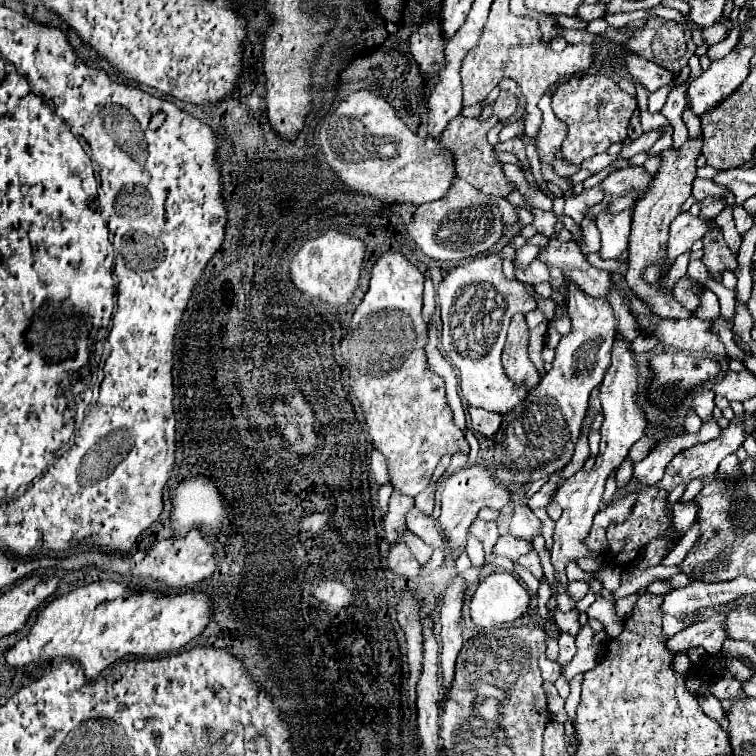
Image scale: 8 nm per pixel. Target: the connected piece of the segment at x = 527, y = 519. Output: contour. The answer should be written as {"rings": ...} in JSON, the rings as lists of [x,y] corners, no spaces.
{"rings":[[[516,504],[512,522],[510,522],[510,532],[514,536],[522,536],[522,538],[530,538],[530,540],[534,534],[540,534],[540,522],[526,504]]]}

